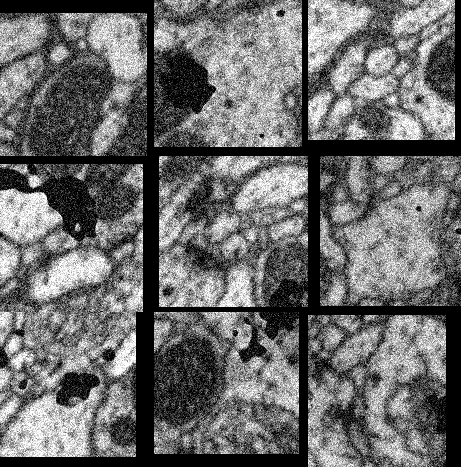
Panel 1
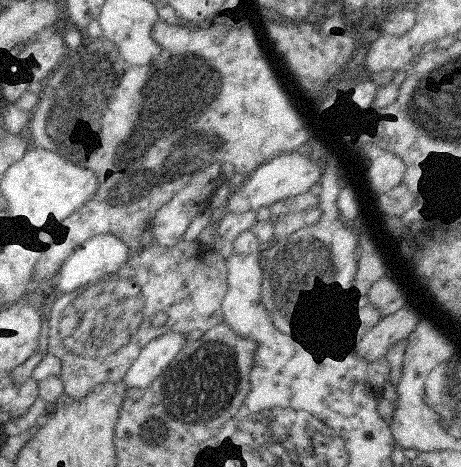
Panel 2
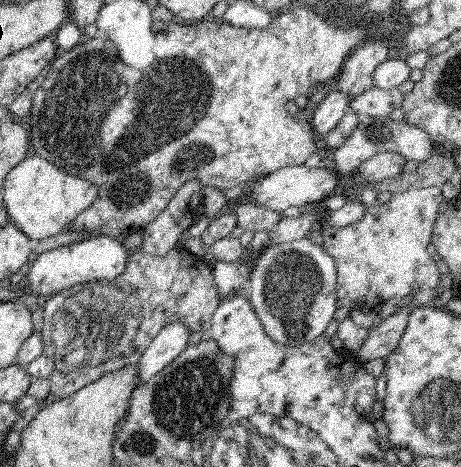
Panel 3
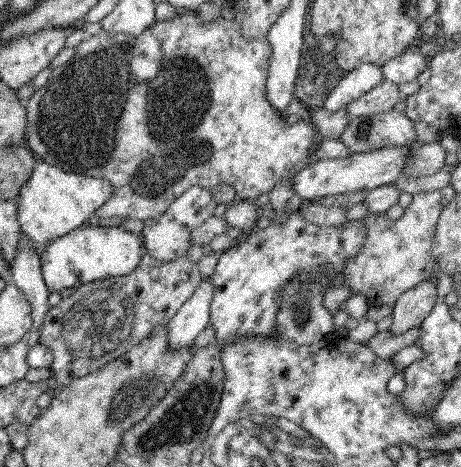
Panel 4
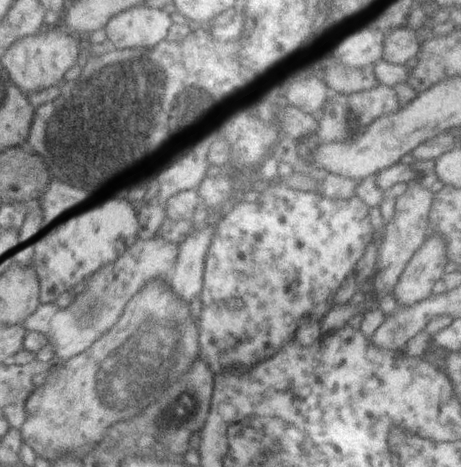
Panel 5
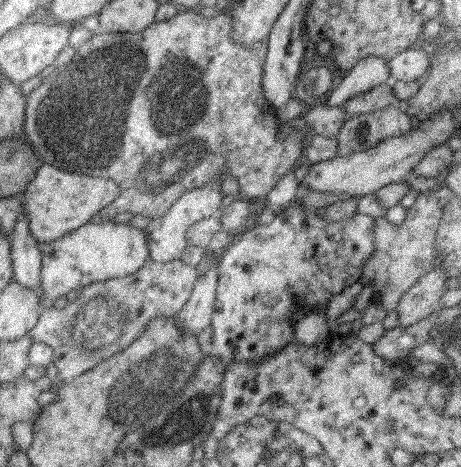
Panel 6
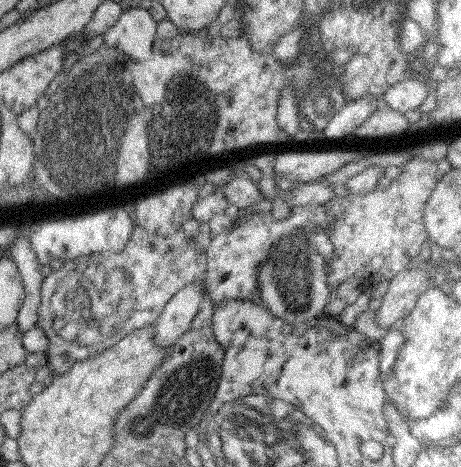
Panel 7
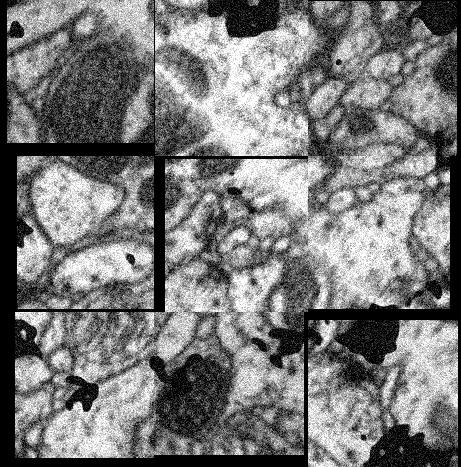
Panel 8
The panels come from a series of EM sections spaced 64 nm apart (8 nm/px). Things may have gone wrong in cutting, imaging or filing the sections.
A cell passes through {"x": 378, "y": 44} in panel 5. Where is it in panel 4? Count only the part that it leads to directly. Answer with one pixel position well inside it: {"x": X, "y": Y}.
{"x": 365, "y": 77}

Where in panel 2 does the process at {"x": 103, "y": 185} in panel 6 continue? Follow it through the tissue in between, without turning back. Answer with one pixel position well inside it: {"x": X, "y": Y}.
{"x": 42, "y": 189}

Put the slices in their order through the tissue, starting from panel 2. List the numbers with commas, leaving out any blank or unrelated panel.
2, 1, 3, 8, 7, 4, 6, 5

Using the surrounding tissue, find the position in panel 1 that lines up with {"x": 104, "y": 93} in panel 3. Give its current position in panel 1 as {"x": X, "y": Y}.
{"x": 97, "y": 106}

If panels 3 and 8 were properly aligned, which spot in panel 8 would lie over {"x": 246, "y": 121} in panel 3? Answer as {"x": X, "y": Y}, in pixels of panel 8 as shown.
{"x": 239, "y": 115}

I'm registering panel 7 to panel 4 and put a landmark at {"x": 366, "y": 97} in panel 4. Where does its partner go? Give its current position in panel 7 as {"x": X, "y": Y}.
{"x": 371, "y": 123}

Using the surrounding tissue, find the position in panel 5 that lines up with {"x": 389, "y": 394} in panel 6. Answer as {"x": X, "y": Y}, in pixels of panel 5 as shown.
{"x": 384, "y": 386}

